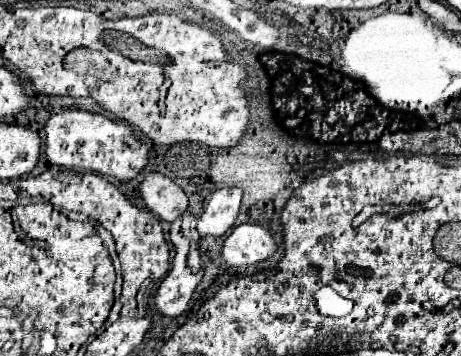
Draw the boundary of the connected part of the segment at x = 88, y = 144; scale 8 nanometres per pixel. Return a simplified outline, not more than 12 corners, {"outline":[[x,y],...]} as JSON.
{"outline":[[82,109],[46,123],[52,165],[130,181],[148,145]]}

